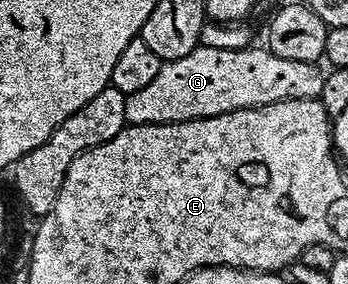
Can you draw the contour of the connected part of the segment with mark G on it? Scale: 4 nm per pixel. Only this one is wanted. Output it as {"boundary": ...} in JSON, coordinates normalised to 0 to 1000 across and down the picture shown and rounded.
{"boundary":[[[739,155],[704,162],[698,176],[655,169],[598,169],[572,158],[540,197],[517,197],[491,218],[468,215],[460,254],[402,324],[362,335],[362,423],[371,440],[483,437],[529,423],[575,423],[598,408],[632,408],[655,394],[678,394],[701,380],[736,380],[793,366],[816,352],[862,352],[865,345],[922,349],[937,261],[914,218],[874,211],[816,211],[816,197],[793,197],[770,169]]]}

